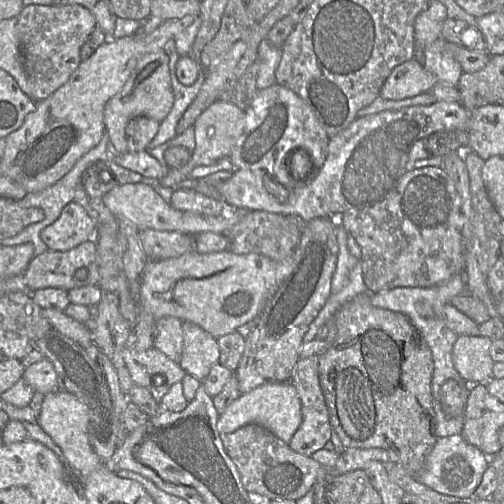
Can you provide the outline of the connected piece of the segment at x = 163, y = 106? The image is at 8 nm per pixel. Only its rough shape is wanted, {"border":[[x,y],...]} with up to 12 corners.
{"border":[[165,51],[146,54],[104,107],[117,153],[125,128],[144,116],[161,123],[174,104]]}

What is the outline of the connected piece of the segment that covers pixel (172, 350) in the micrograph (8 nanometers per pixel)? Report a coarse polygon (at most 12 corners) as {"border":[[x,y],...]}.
{"border":[[156,320],[153,347],[179,363],[183,321]]}

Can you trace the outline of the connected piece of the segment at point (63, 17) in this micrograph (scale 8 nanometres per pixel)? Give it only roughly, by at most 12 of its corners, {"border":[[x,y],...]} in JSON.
{"border":[[81,5],[17,16],[31,99],[61,87],[97,26]]}

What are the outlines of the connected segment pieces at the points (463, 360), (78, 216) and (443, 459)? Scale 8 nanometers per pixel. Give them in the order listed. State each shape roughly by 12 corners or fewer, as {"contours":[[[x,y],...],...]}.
{"contours":[[[458,335],[452,356],[469,384],[493,378],[492,339]],[[72,201],[40,238],[68,251],[93,239],[96,220]],[[460,434],[440,437],[416,479],[467,498],[488,458]]]}

